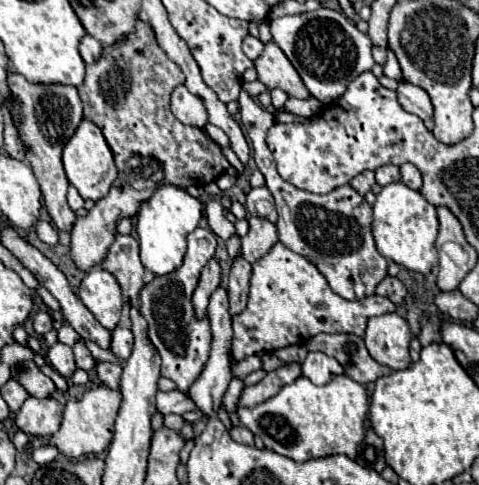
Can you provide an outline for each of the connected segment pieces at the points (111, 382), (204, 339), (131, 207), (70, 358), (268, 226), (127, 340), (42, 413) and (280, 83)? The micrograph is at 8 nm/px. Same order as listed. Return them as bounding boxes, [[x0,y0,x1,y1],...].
[[96,363,122,389],[140,227,216,395],[70,21,230,271],[46,343,76,377],[242,217,278,263],[110,327,134,359],[16,397,62,437],[254,41,310,99]]

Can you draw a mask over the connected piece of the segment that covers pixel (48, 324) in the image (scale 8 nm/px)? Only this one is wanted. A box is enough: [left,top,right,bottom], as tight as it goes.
[34,313,52,335]

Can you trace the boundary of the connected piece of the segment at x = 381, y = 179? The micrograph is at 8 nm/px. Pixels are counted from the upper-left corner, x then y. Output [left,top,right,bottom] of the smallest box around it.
[376,165,400,185]

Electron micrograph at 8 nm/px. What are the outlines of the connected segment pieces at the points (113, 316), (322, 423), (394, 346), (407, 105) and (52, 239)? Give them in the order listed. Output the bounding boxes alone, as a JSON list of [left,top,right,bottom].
[[78,267,124,331],[236,375,368,463],[364,313,412,369],[398,81,432,119],[35,221,58,246]]

